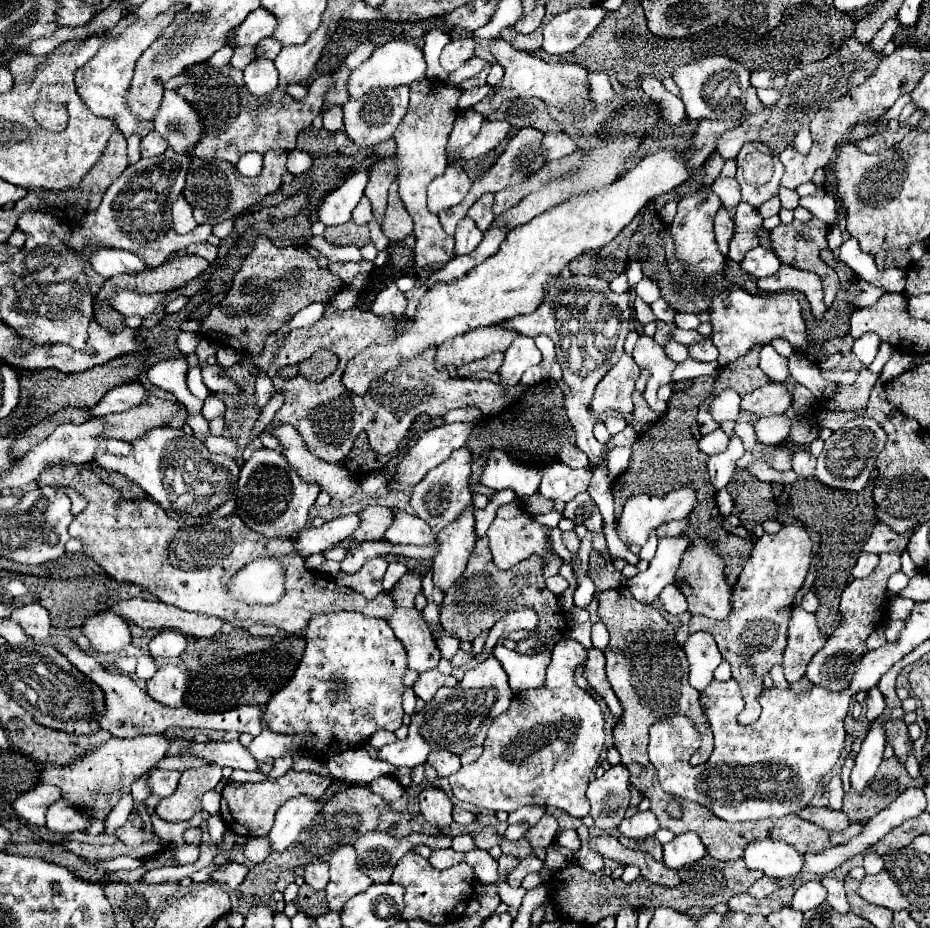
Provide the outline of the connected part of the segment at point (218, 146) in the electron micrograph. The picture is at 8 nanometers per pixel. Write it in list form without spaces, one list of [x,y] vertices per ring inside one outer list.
[[[233,66],[195,68],[189,74],[189,82],[175,88],[179,96],[193,104],[193,108],[205,122],[205,132],[201,134],[199,144],[195,144],[189,154],[193,158],[221,158],[237,164],[239,156],[251,150],[259,154],[265,154],[271,148],[283,148],[287,152],[293,150],[297,134],[311,126],[311,120],[321,112],[325,92],[329,92],[331,82],[333,76],[323,74],[307,86],[307,96],[303,100],[297,102],[295,98],[285,94],[281,102],[269,104],[269,94],[251,94],[243,82],[243,72]]]

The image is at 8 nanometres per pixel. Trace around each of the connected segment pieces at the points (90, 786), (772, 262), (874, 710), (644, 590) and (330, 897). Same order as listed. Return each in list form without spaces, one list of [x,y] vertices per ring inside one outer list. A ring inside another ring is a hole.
[[[165,734],[155,736],[135,736],[135,738],[115,738],[111,736],[101,748],[85,754],[71,766],[45,766],[41,772],[41,782],[55,784],[63,790],[63,796],[73,804],[89,810],[95,818],[105,818],[121,794],[131,792],[133,780],[157,766],[157,762],[167,754],[171,740]]]
[[[757,246],[753,248],[751,252],[747,252],[745,260],[741,262],[741,268],[755,276],[755,278],[765,278],[765,276],[773,276],[777,270],[779,270],[781,262],[779,258],[773,254],[773,250],[769,248],[763,248],[763,246]]]
[[[875,686],[875,688],[871,688],[869,692],[867,692],[867,720],[871,722],[871,720],[875,720],[875,718],[879,718],[881,716],[881,712],[885,710],[885,702],[883,702],[883,694],[879,692],[879,688]]]
[[[677,536],[659,540],[657,554],[649,562],[649,568],[627,580],[627,588],[631,590],[633,598],[643,604],[651,604],[665,586],[675,584],[675,574],[687,546],[689,542]]]
[[[341,846],[329,860],[331,866],[331,880],[325,888],[327,902],[331,910],[341,910],[349,898],[359,892],[365,892],[373,880],[359,870],[357,852],[353,846]]]

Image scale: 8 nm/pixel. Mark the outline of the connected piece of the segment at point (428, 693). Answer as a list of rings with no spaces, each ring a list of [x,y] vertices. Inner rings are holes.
[[[433,668],[429,672],[419,674],[419,680],[413,684],[413,690],[421,700],[427,702],[427,700],[431,700],[435,696],[435,692],[441,686],[455,686],[455,684],[457,684],[457,680],[453,676],[445,676],[437,668]]]

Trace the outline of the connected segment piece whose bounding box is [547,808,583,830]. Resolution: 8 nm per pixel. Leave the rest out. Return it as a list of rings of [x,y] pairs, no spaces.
[[[547,808],[547,812],[549,812],[549,814],[553,814],[553,816],[559,820],[559,826],[561,826],[559,830],[577,830],[581,824],[583,824],[583,820],[581,820],[581,818],[573,818],[573,816],[569,816],[567,812],[561,812],[561,810],[555,810],[555,808]]]

